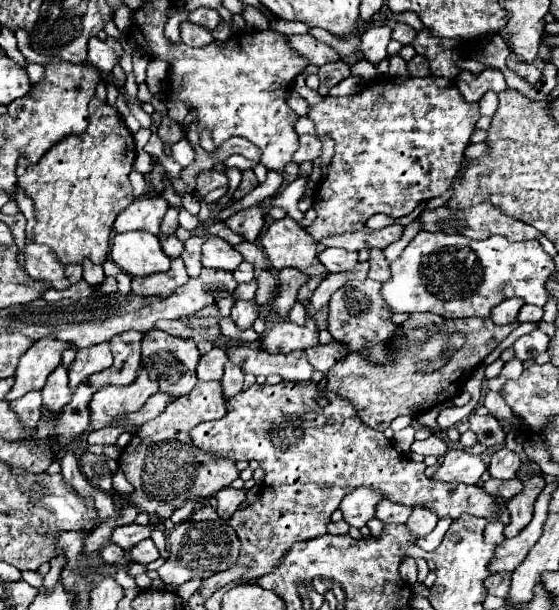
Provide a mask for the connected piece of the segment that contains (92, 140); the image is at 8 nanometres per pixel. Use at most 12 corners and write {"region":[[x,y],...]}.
{"region":[[107,102],[39,164],[19,160],[33,242],[103,264],[135,196],[135,140]]}

